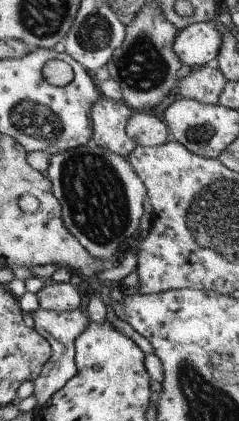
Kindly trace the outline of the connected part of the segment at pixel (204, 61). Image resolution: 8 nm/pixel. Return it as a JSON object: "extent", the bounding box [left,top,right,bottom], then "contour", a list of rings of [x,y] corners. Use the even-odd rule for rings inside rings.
{"extent":[174,21,222,67],"contour":[[[195,21],[177,32],[174,53],[184,67],[206,66],[217,59],[222,36],[212,22]]]}

